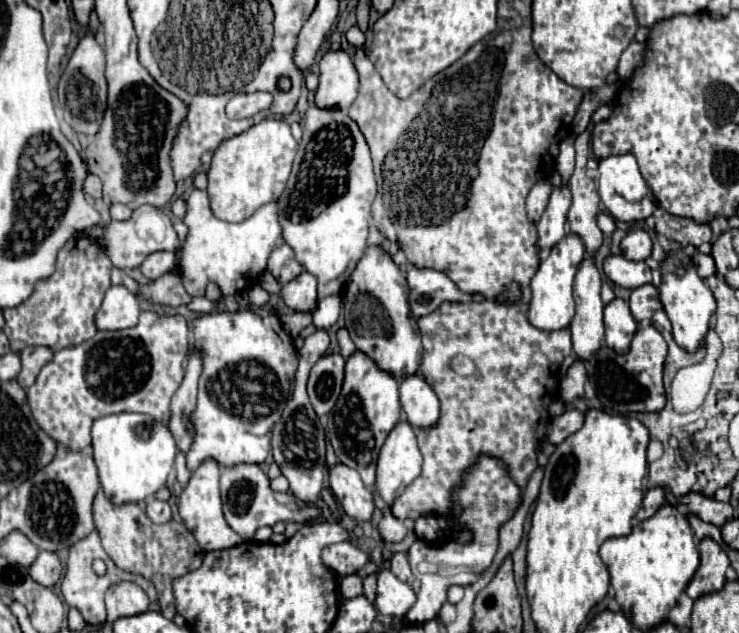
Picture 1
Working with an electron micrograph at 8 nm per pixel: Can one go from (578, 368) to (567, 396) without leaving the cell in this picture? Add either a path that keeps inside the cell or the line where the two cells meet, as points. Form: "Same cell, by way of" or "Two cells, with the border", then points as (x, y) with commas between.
Same cell, by way of (575, 387)

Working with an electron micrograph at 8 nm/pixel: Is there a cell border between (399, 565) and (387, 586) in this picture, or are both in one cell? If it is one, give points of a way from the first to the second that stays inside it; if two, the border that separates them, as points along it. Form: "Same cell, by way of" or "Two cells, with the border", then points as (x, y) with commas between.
Two cells, with the border (390, 569), (391, 572), (397, 578), (399, 578), (399, 580), (402, 580), (403, 582), (408, 581)

